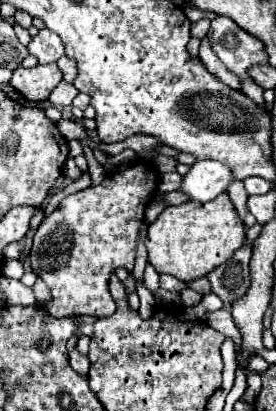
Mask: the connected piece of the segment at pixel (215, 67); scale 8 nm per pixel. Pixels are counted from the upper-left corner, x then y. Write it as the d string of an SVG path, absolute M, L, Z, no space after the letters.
M207 37L201 39L199 57L201 57L201 61L205 63L205 67L207 67L215 77L219 77L221 81L225 81L225 85L229 85L229 87L233 87L233 89L239 89L237 81L233 81L233 75L231 75L231 73L225 73L225 67L221 67L221 61L217 61L217 55L213 53Z

